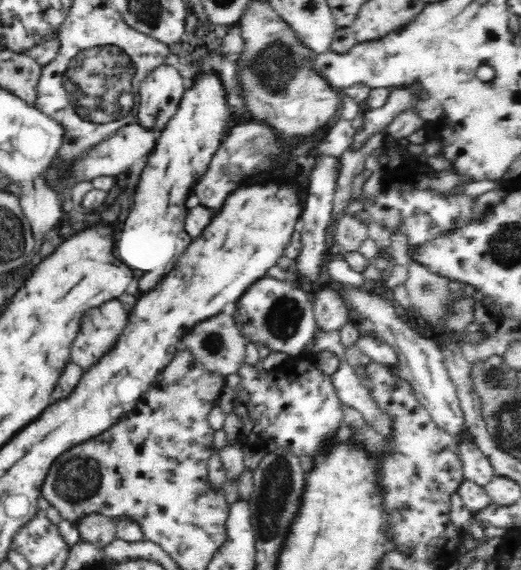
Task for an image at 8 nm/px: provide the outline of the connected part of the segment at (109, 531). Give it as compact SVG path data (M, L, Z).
M100 514L82 518L77 527L80 539L98 549L110 545L117 538L116 521Z

